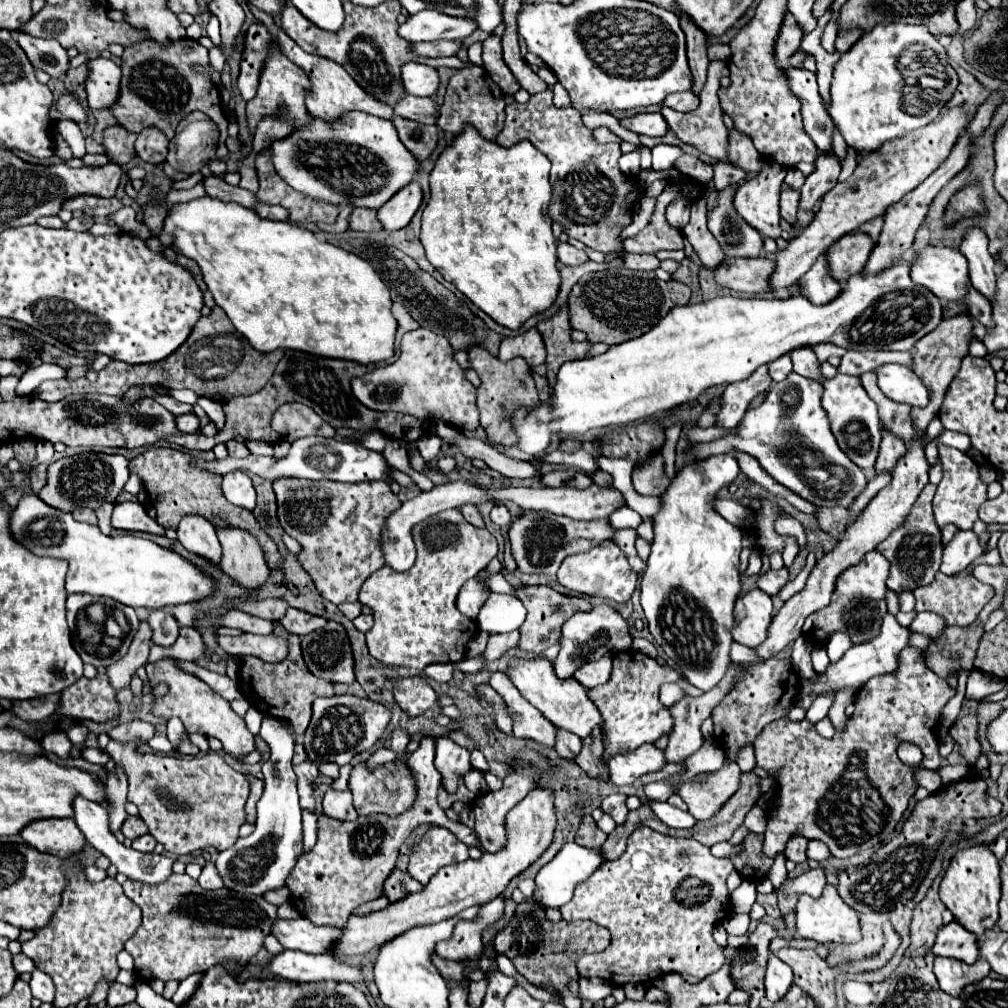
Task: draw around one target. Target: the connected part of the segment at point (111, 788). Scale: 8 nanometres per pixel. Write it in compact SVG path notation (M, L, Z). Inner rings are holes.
M116 767L112 773L106 777L106 811L108 811L108 823L110 831L116 833L124 819L128 817L126 813L126 791L128 791L128 781L126 775Z

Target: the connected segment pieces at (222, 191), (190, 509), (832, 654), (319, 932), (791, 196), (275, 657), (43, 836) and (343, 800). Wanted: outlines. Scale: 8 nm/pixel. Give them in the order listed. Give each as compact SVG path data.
M206 177L204 179L204 185L206 185L206 193L212 195L212 197L218 197L222 201L236 201L244 207L254 207L258 205L258 199L254 193L242 189L242 187L234 187L234 185L228 185L222 177Z
M150 447L142 455L130 459L128 469L130 469L130 473L136 473L142 479L142 485L144 485L144 489L146 489L146 493L148 493L148 497L150 497L156 513L158 513L156 521L162 527L178 527L178 521L184 515L198 513L198 515L204 515L214 527L232 525L232 527L248 529L260 539L260 545L264 547L264 555L266 555L268 565L278 567L280 565L280 553L276 549L276 543L260 529L258 521L254 519L254 515L248 509L236 507L224 499L224 493L220 487L222 477L216 473L204 471L200 467L194 467L192 465L194 459L196 457L192 457L190 453L180 451L180 449L172 449L172 447Z
M836 633L828 639L828 657L830 661L838 661L850 647L852 647L852 639L848 633Z
M306 917L298 919L274 919L272 935L282 943L284 949L296 949L304 953L328 953L336 941L338 927L320 927Z
M788 189L788 191L782 191L782 193L780 193L780 215L782 215L790 225L796 225L798 205L800 205L800 193L798 193L798 191Z
M242 633L240 637L216 635L216 641L228 655L242 655L242 657L254 655L268 663L276 663L284 659L284 655L288 653L286 639L280 639L276 635L252 635L252 633Z
M36 819L28 823L20 837L34 849L52 853L58 857L68 857L80 853L86 845L86 839L74 819Z
M328 789L324 795L324 801L322 801L322 807L328 817L336 817L342 821L346 821L346 819L352 821L358 817L352 807L352 793L348 789L344 789L344 791Z

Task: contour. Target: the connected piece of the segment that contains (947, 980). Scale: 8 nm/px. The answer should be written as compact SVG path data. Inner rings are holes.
M936 957L934 959L934 975L940 983L940 989L948 995L958 995L964 985L974 983L990 973L990 963L986 959L978 959L976 963L968 965L960 959L948 959L948 957Z

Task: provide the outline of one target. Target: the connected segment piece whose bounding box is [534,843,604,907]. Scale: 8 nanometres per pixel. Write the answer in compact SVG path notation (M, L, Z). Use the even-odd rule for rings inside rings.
M566 843L558 855L536 875L534 897L544 903L544 907L562 907L572 899L576 883L588 879L588 875L602 861L604 857L596 849Z

